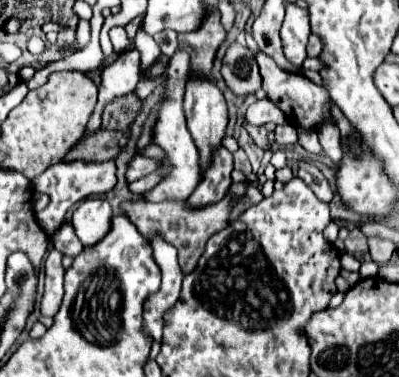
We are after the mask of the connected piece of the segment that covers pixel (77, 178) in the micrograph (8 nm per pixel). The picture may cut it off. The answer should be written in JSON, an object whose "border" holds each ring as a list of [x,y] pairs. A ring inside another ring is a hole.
{"border":[[[77,159],[77,161],[61,161],[57,165],[51,165],[49,169],[45,169],[45,173],[41,173],[39,177],[35,177],[31,181],[31,187],[33,191],[39,191],[39,193],[47,193],[51,197],[51,203],[47,205],[45,211],[39,211],[37,213],[37,223],[41,225],[41,229],[47,233],[47,235],[53,235],[59,231],[59,227],[63,225],[65,221],[65,213],[69,211],[71,205],[75,205],[77,201],[81,199],[87,199],[91,195],[101,195],[101,193],[107,193],[115,187],[117,183],[117,167],[115,167],[115,161],[101,161],[101,163],[91,163],[91,161],[83,161],[83,159]]]}

